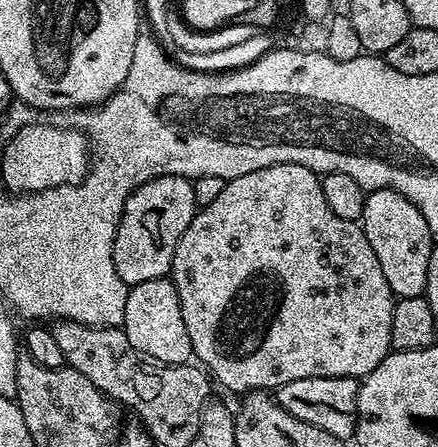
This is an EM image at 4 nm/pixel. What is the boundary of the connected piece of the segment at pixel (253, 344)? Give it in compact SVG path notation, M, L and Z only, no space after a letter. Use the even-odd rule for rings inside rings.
M275 163L266 169L254 169L254 173L245 173L242 177L227 180L217 199L197 210L186 233L182 233L178 241L178 249L174 249L170 278L178 289L182 321L186 321L186 331L190 333L192 354L197 360L201 359L199 362L207 368L211 378L215 382L217 379L228 391L247 393L275 389L290 381L302 381L302 377L350 377L360 381L374 369L378 369L380 362L392 351L390 321L394 296L390 285L386 285L382 265L378 265L378 257L374 257L374 249L370 249L370 241L366 241L363 226L346 217L337 217L332 212L322 194L320 181L321 176L315 171L297 163Z

